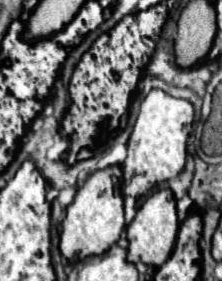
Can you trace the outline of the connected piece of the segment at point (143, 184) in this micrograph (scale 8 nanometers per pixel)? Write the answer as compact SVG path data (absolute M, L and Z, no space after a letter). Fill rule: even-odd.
M152 89L140 105L134 131L128 141L128 157L122 163L122 193L134 199L144 197L158 183L180 175L186 163L186 141L194 123L194 107L184 99L174 99L160 89Z

